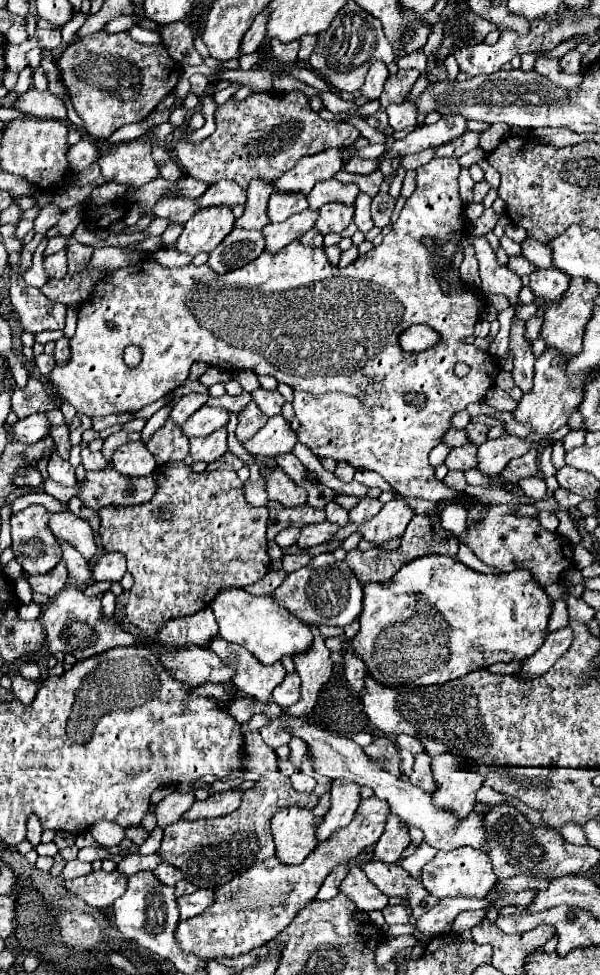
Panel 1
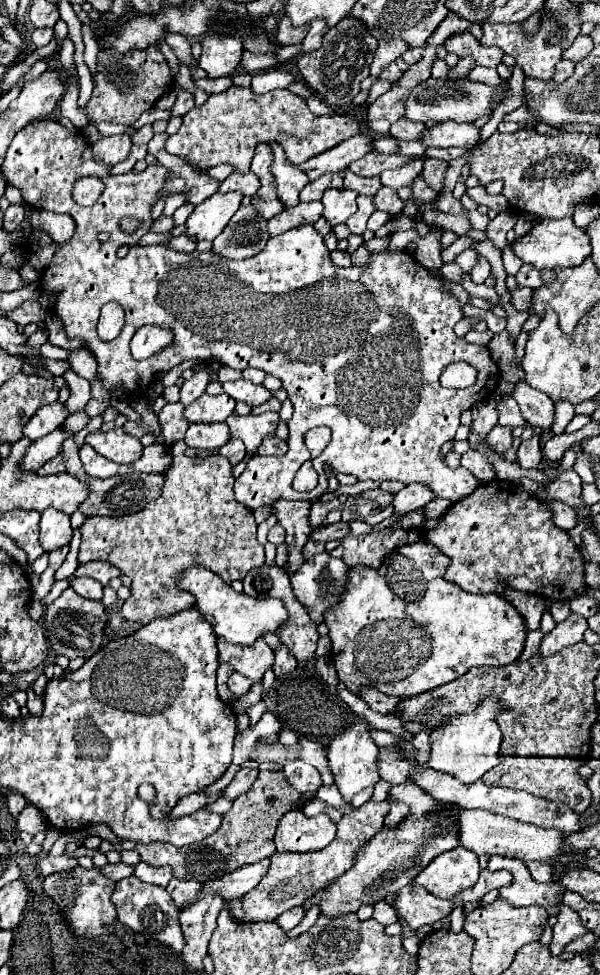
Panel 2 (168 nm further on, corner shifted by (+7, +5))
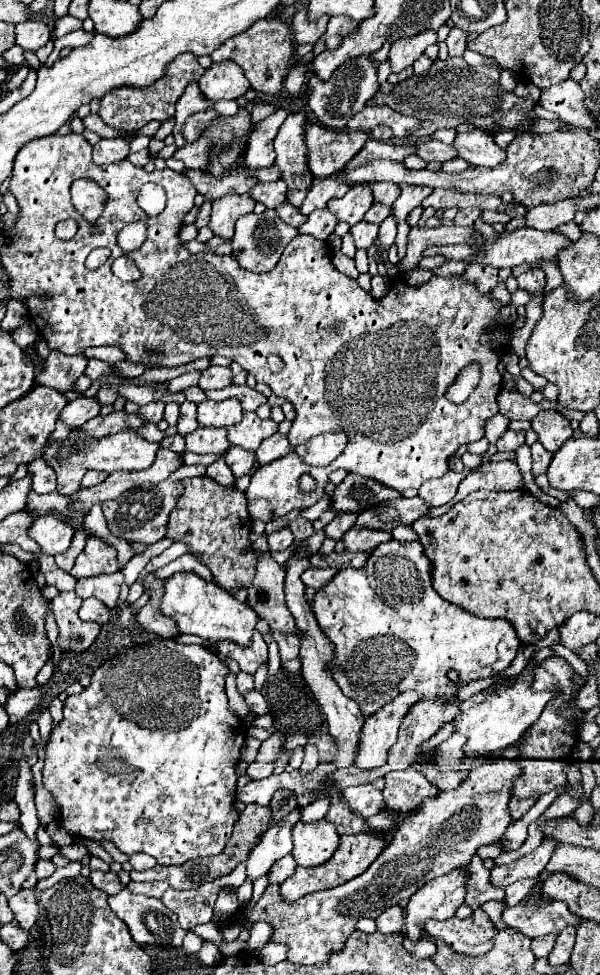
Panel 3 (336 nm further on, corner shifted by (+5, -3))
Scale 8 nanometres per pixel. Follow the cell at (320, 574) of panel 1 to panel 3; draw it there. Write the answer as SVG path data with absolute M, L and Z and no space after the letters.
M309 568L309 570L305 570L305 572L301 574L301 580L303 580L305 586L319 590L319 588L323 588L335 574L337 574L335 568L325 568L325 570L321 570L321 568Z

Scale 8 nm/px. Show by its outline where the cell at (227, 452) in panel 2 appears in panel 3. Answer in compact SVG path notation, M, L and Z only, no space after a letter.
M231 446L225 454L225 462L227 466L233 470L233 476L235 478L241 478L243 474L249 474L251 468L253 468L253 462L255 462L255 454L253 452L247 452L239 446Z

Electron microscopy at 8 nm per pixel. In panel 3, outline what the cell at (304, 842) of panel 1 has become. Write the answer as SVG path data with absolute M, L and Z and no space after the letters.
M319 820L319 822L297 822L293 828L293 858L299 866L319 866L323 862L327 862L333 852L339 846L339 834L335 830L335 826L331 826L327 820Z

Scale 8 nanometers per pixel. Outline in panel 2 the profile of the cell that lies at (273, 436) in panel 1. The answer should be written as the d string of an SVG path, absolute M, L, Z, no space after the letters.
M265 412L265 414L249 414L249 416L237 416L231 414L227 420L227 426L233 434L233 438L239 438L247 452L257 452L261 440L269 434L275 434L277 422L279 422L279 414L277 412Z

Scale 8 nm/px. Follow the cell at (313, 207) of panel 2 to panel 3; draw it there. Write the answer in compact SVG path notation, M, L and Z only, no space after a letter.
M323 208L323 210L313 210L307 216L307 220L299 226L299 232L301 234L311 234L311 236L315 236L319 240L327 240L335 226L337 226L335 216L327 208Z

